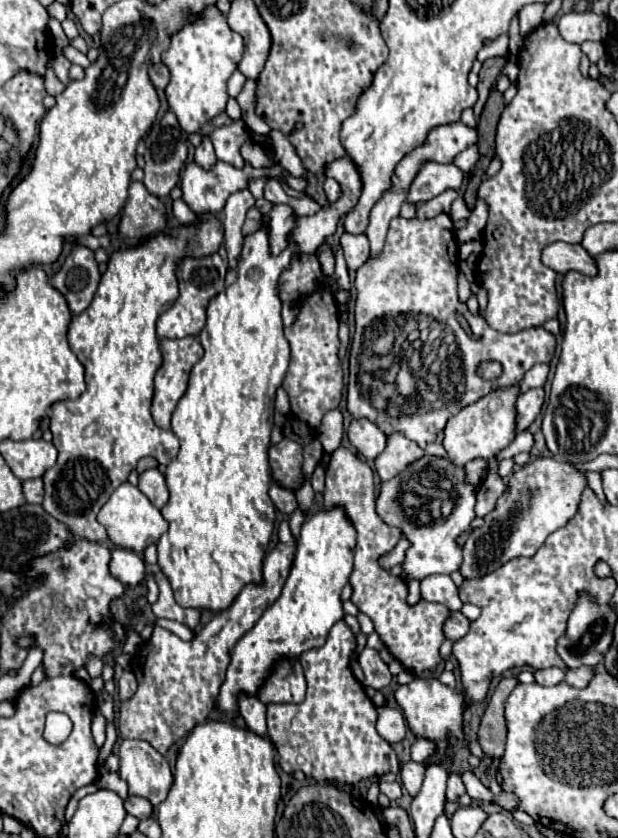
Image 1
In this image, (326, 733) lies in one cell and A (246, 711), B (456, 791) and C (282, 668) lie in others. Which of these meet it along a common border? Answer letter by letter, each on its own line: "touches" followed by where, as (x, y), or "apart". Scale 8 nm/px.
A: touches (266, 721)
B: apart
C: touches (305, 689)

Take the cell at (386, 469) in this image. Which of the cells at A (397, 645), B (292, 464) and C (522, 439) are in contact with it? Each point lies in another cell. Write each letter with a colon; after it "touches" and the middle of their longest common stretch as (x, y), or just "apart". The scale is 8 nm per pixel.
A: touches (373, 470)
B: apart
C: apart

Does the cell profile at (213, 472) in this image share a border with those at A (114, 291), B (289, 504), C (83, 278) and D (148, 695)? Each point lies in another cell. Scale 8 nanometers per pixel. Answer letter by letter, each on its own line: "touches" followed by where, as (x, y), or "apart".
A: touches (179, 446)
B: touches (269, 496)
C: apart
D: touches (247, 585)

